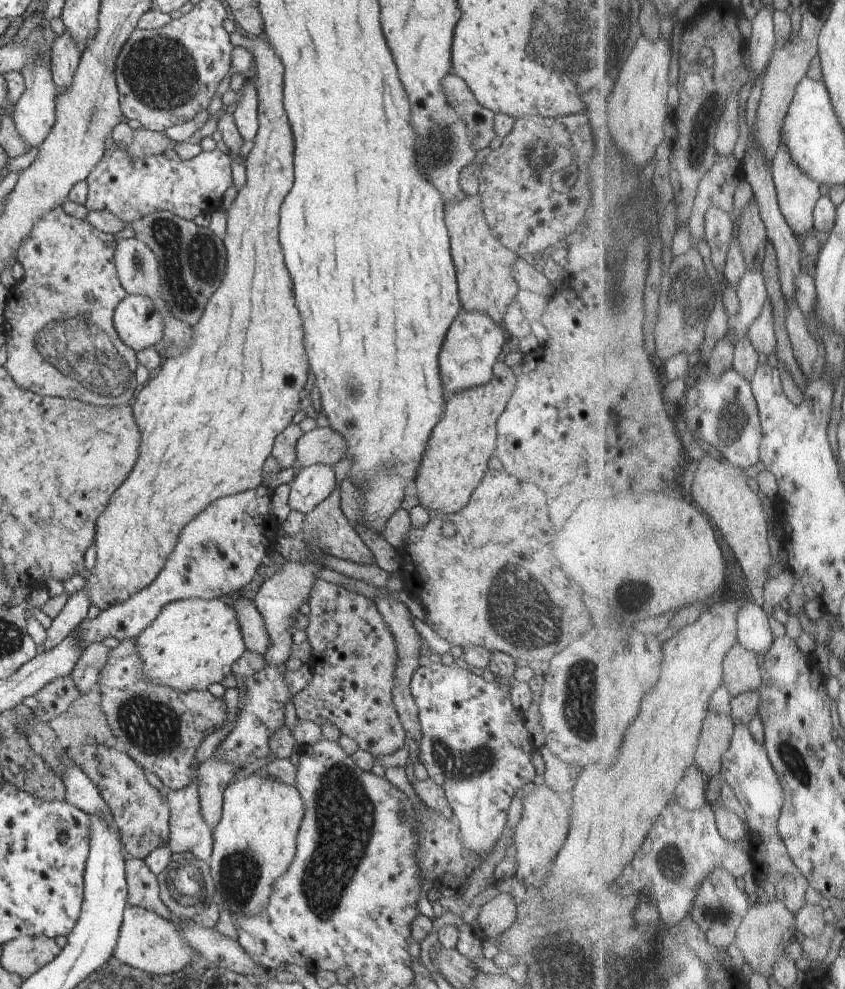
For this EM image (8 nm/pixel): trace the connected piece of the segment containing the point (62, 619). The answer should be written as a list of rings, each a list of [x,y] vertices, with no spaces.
[[[84,589],[70,595],[63,610],[47,630],[45,641],[42,645],[37,645],[38,654],[42,654],[44,651],[60,644],[84,619],[91,617],[90,606],[89,596]]]

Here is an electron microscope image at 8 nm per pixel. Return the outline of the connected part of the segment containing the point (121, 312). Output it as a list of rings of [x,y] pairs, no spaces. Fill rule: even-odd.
[[[127,295],[115,308],[113,325],[120,340],[138,352],[162,338],[161,314],[148,297]]]

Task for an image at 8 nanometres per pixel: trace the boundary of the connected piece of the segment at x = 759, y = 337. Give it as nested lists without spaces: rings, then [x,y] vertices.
[[[771,302],[766,305],[764,314],[751,328],[749,336],[762,354],[774,354],[780,350],[776,312]]]

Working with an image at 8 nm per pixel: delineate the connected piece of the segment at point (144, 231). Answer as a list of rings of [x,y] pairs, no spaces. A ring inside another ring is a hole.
[[[154,211],[134,219],[130,226],[135,237],[145,242],[156,255],[161,276],[161,291],[168,310],[176,318],[194,326],[202,316],[210,296],[226,275],[226,248],[223,237],[210,227],[196,225],[172,211]]]

